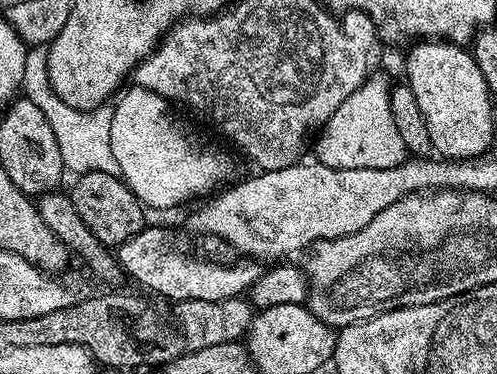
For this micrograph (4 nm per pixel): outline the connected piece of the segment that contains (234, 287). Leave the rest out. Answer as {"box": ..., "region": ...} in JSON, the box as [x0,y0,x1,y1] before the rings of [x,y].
{"box":[116,224,263,303],"region":[[[153,224],[147,225],[139,234],[132,236],[127,242],[117,247],[116,257],[122,265],[123,271],[129,277],[131,274],[143,286],[143,288],[141,287],[143,291],[151,290],[151,292],[146,292],[151,295],[159,294],[159,296],[154,295],[159,299],[170,298],[171,303],[184,300],[228,300],[245,295],[263,271],[263,267],[249,256],[239,257],[237,259],[239,262],[234,262],[231,266],[221,266],[220,263],[209,262],[206,258],[193,258],[188,251],[182,250],[181,244],[164,227],[153,226]]]}

